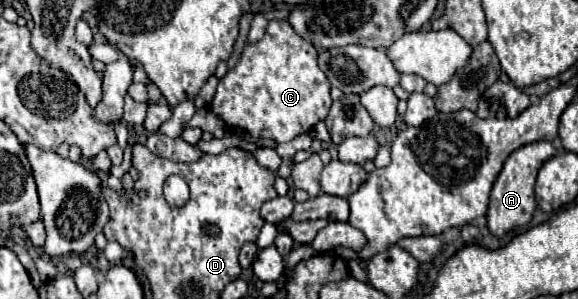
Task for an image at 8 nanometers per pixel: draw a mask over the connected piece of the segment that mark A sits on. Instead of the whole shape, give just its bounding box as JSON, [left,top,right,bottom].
[487,140,561,236]

